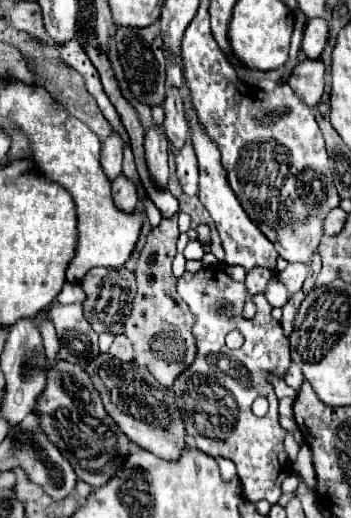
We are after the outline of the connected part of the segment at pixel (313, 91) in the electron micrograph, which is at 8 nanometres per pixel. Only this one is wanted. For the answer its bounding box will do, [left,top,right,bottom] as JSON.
[289,59,325,107]

